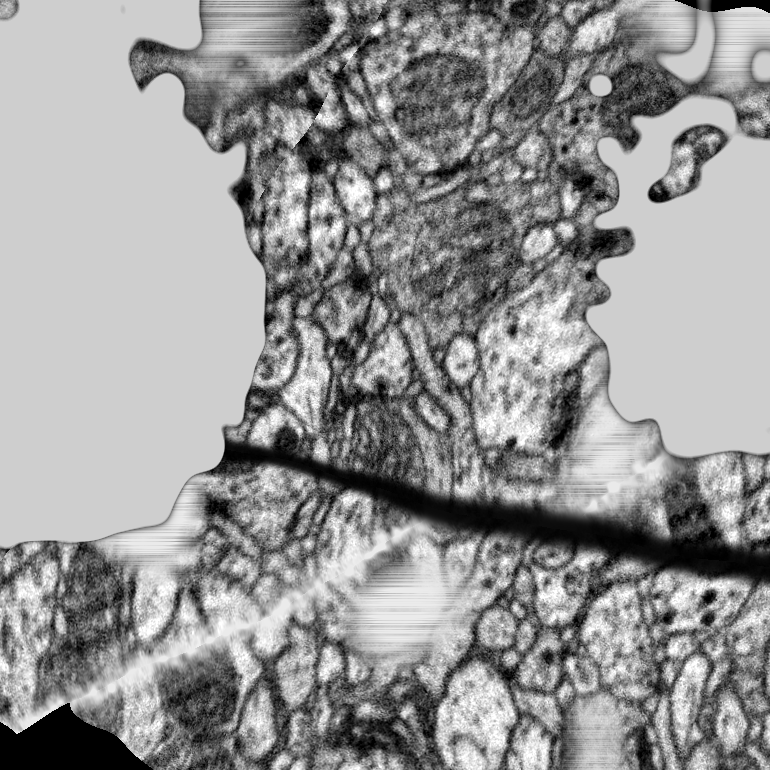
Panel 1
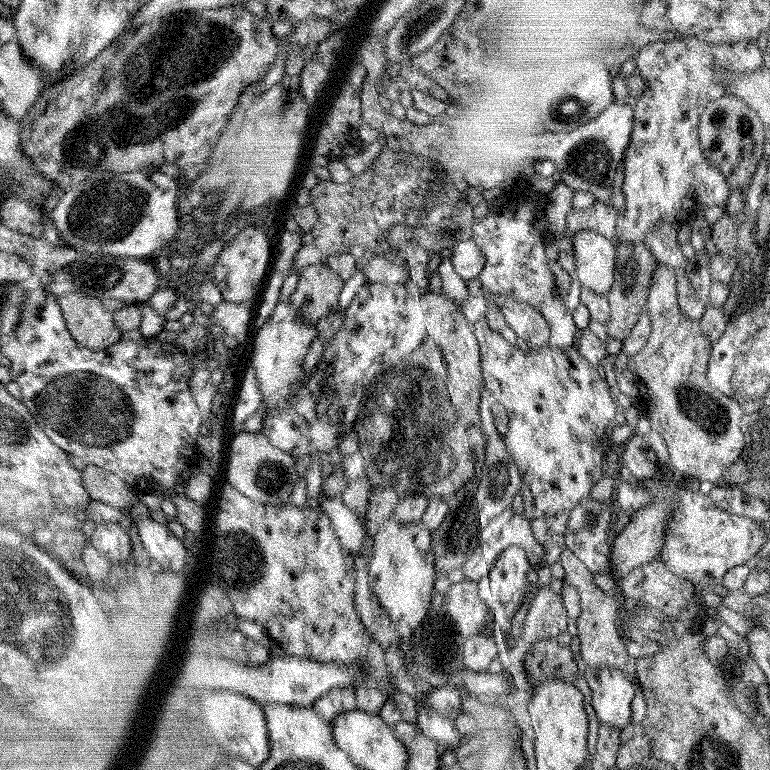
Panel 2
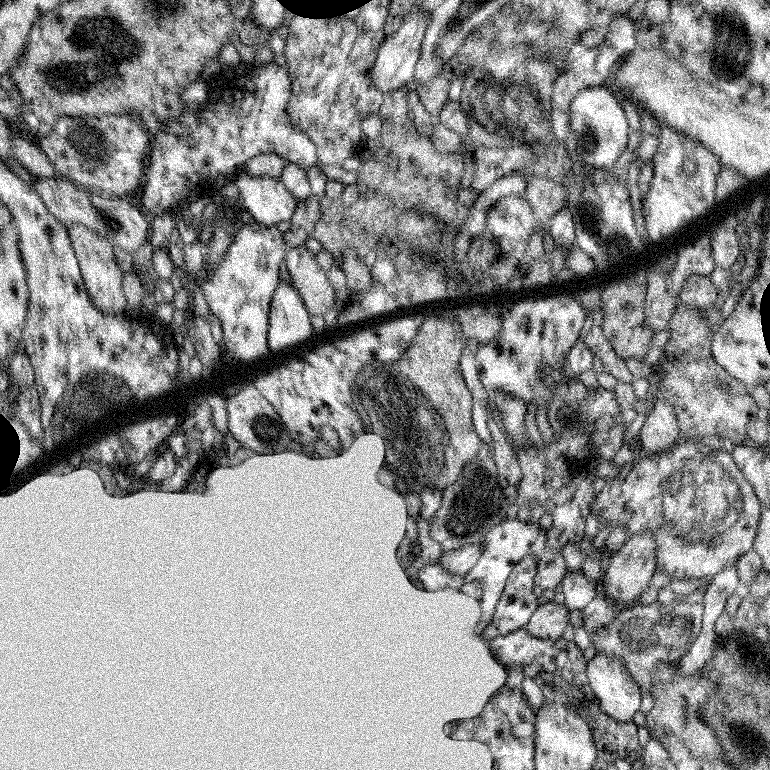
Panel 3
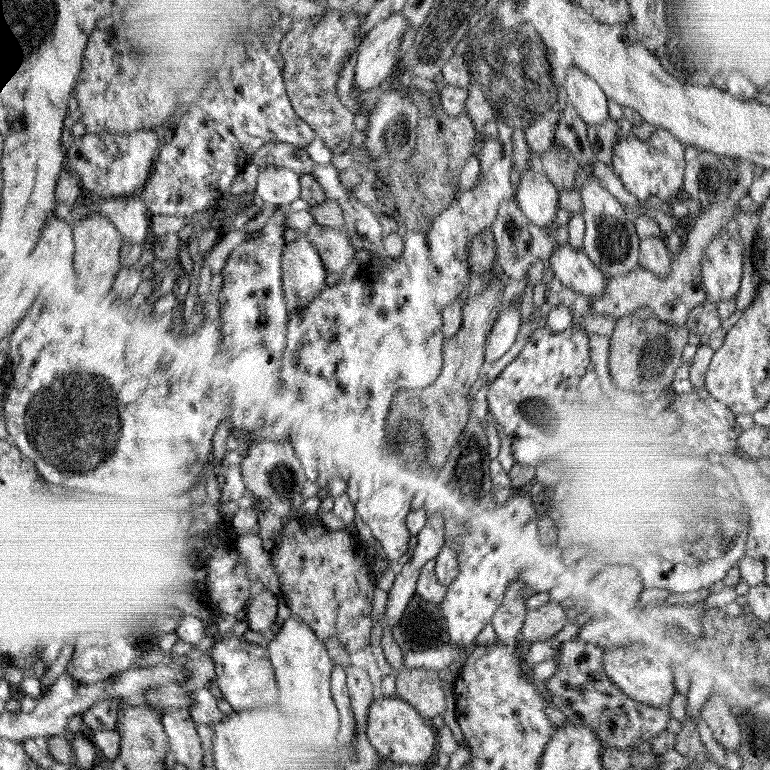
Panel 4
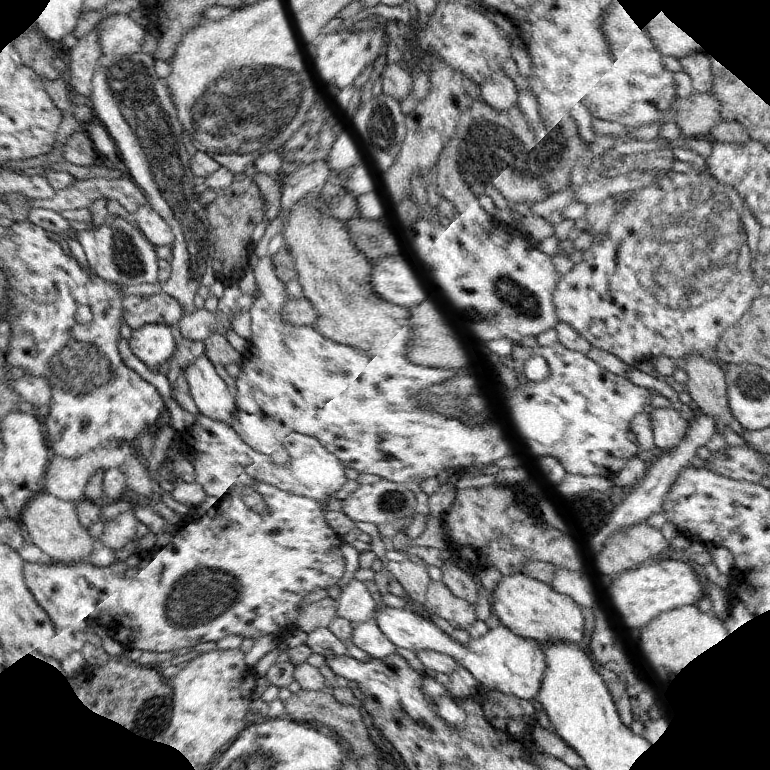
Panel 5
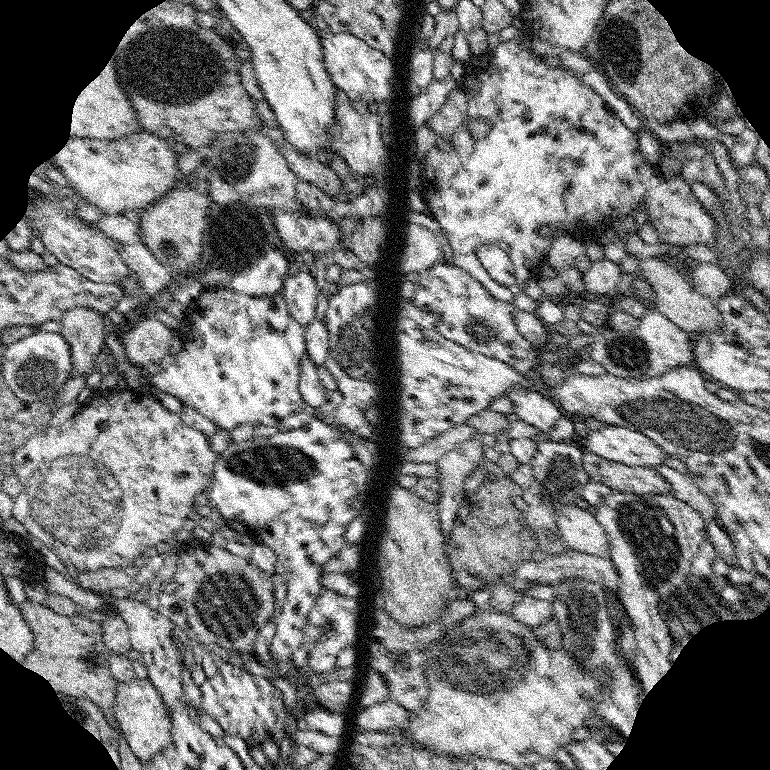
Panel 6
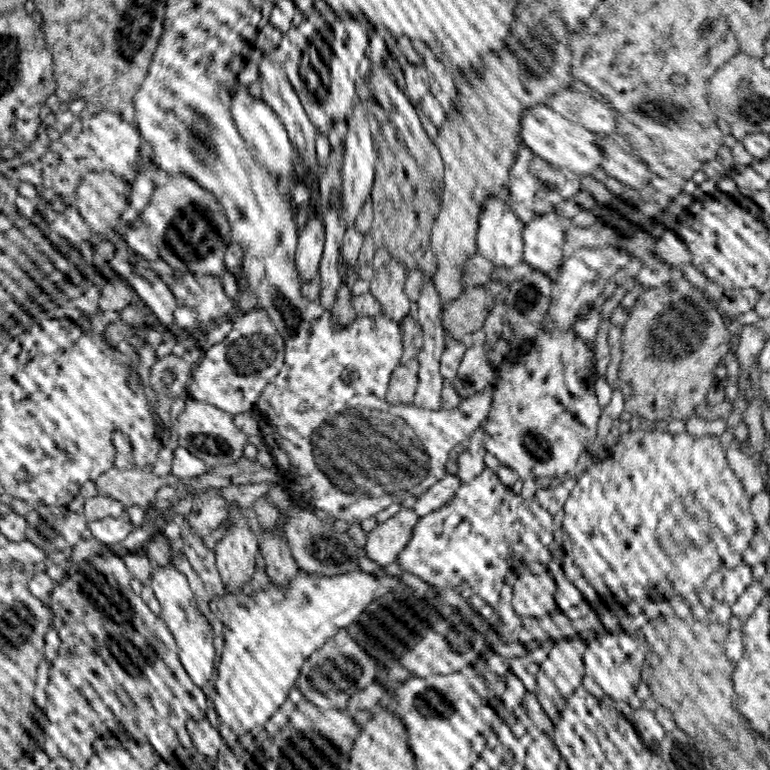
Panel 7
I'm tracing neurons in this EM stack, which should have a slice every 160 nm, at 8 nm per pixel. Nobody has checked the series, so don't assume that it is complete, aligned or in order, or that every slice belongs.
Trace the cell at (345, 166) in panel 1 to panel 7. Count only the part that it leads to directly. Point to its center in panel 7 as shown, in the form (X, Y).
(265, 134)

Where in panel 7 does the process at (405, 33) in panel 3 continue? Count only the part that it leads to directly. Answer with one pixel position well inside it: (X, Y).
(359, 164)

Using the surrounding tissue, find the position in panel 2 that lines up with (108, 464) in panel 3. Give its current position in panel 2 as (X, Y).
(127, 481)

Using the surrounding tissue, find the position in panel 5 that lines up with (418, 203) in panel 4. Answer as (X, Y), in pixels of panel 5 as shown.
(235, 268)

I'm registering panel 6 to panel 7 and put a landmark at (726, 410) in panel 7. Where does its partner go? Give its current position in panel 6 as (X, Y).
(139, 592)

